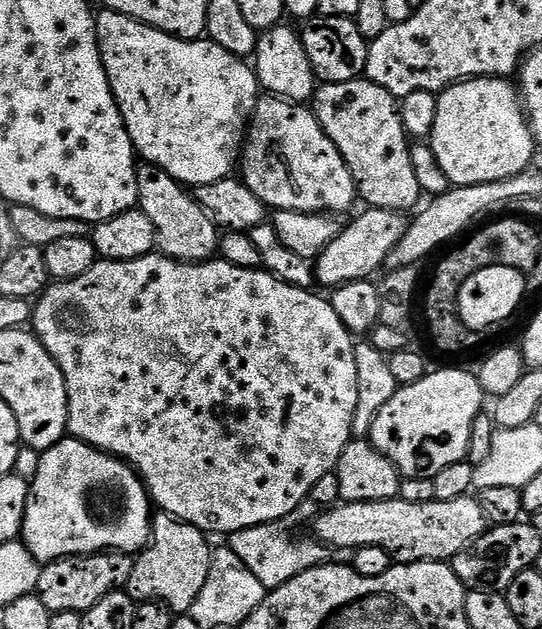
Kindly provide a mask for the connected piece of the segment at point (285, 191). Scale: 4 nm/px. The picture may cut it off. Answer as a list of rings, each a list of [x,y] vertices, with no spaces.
[[[271,94],[261,95],[260,101],[256,103],[256,109],[252,115],[252,123],[248,125],[248,134],[244,141],[242,149],[242,159],[238,164],[239,171],[242,173],[242,179],[246,186],[250,186],[252,190],[260,198],[264,204],[272,210],[281,212],[282,210],[298,210],[299,212],[319,212],[321,214],[341,214],[340,212],[348,212],[352,208],[352,203],[357,203],[358,193],[356,191],[356,183],[350,174],[350,170],[346,166],[346,162],[342,158],[342,154],[338,150],[338,146],[334,146],[334,142],[330,142],[330,138],[322,130],[322,126],[318,122],[315,111],[311,107],[305,106],[300,102],[283,99],[279,96]]]

